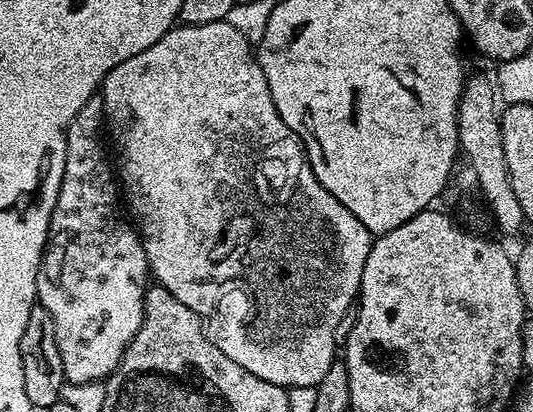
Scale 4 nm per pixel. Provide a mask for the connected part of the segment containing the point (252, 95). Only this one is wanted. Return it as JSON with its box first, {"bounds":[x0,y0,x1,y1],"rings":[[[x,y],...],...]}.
{"bounds":[102,20,374,388],"rings":[[[227,20],[206,22],[206,26],[194,26],[193,24],[173,26],[166,35],[158,38],[158,42],[154,42],[154,46],[146,46],[146,50],[142,50],[142,54],[134,54],[134,58],[126,58],[126,62],[118,62],[118,66],[114,66],[114,70],[110,70],[106,74],[102,85],[102,99],[107,127],[108,124],[112,127],[112,136],[116,139],[117,146],[120,147],[118,180],[122,185],[122,196],[126,201],[127,211],[128,208],[132,211],[133,217],[131,216],[131,219],[134,221],[140,234],[140,240],[144,244],[148,267],[155,283],[161,288],[170,290],[170,294],[174,294],[174,298],[178,298],[178,302],[182,302],[182,306],[190,306],[190,310],[194,310],[194,314],[204,321],[204,332],[222,350],[222,354],[226,354],[228,358],[233,359],[244,370],[249,370],[250,374],[257,375],[263,381],[274,382],[287,388],[320,384],[323,375],[326,374],[327,370],[330,370],[330,366],[336,359],[336,353],[334,353],[335,348],[336,351],[338,348],[336,332],[344,320],[344,315],[348,312],[348,307],[350,307],[350,312],[354,301],[357,299],[362,270],[366,266],[366,258],[372,249],[374,237],[372,233],[366,230],[366,226],[362,226],[362,222],[358,222],[358,218],[354,218],[354,214],[350,214],[350,210],[346,210],[346,206],[342,206],[342,202],[338,202],[338,198],[334,198],[334,194],[330,194],[330,190],[326,190],[326,186],[322,186],[322,182],[318,182],[318,178],[308,161],[308,155],[304,153],[304,143],[296,137],[294,130],[290,130],[290,126],[286,126],[286,122],[282,122],[282,118],[274,106],[274,98],[270,98],[270,86],[266,82],[266,74],[262,74],[262,66],[253,45],[249,44],[246,38],[242,38],[242,34],[238,34],[238,30],[234,30],[234,26],[230,26]]]}

